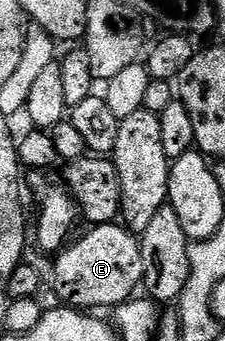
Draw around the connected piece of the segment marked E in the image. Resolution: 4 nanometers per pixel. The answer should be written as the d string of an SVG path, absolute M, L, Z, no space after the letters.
M121 224L89 228L78 242L70 241L52 262L58 303L82 312L96 311L96 306L123 305L138 293L145 276L140 241Z

